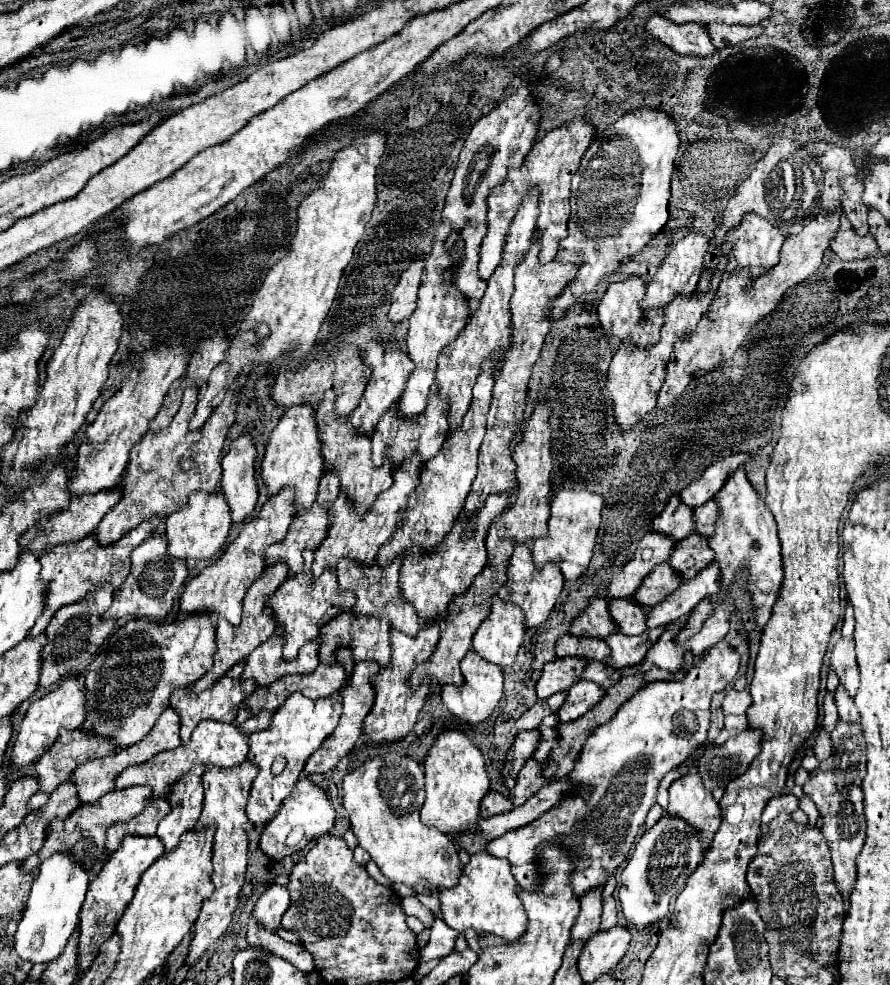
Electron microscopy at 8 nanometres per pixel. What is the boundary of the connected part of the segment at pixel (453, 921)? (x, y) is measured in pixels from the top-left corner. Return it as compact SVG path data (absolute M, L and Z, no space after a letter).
M488 852L472 854L470 862L462 868L458 884L450 890L440 890L442 920L458 930L466 932L468 928L478 932L490 932L506 942L518 940L526 932L526 912L518 898L518 882L510 872L510 862L504 858L494 858Z

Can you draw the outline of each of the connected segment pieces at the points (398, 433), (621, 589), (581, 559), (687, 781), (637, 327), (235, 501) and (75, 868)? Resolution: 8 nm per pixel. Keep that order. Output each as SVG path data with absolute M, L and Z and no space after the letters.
M430 396L428 408L416 420L412 420L412 424L400 424L400 420L396 420L394 410L386 412L380 418L380 424L376 424L376 432L372 436L372 462L376 466L382 466L384 458L388 458L392 464L392 470L396 470L402 466L404 460L418 454L420 472L422 472L426 462L432 460L440 452L440 446L444 444L446 436L448 436L448 422L444 420L444 404L440 404L440 400L436 400L436 396Z
M648 532L640 540L632 562L628 562L624 570L612 580L608 588L608 598L632 598L642 580L652 572L652 568L660 562L670 560L674 546L676 542L670 536Z
M558 490L550 504L548 518L548 536L532 542L532 558L536 568L544 568L544 564L556 564L566 580L576 580L582 576L590 564L594 552L594 540L600 526L600 512L604 500L598 494L586 490Z
M688 774L674 780L668 788L668 794L670 804L666 812L682 818L694 830L694 836L700 840L700 844L708 846L722 822L722 812L710 790L704 788L700 776Z
M628 278L624 282L616 282L616 284L608 286L602 302L598 304L598 318L600 318L600 328L608 336L612 346L618 348L628 338L642 348L650 348L658 342L656 330L644 330L646 320L644 320L644 314L640 308L640 302L644 300L644 296L646 296L646 288L644 288L644 282L640 278Z
M248 434L236 438L230 444L228 454L222 458L222 480L220 490L230 506L232 526L242 526L242 522L254 510L258 488L254 478L254 458L256 448Z
M66 852L52 854L48 860L40 864L40 872L34 878L32 892L26 902L26 910L22 912L22 920L14 934L14 950L22 960L32 964L50 964L54 962L66 948L68 938L76 930L78 912L84 902L88 890L88 876L80 864L72 860Z

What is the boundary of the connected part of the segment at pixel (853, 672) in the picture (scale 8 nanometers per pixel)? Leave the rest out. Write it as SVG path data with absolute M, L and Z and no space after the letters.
M846 638L838 640L838 644L830 654L830 666L836 672L840 684L850 694L850 698L854 698L858 692L858 664L856 664L852 640L846 640Z

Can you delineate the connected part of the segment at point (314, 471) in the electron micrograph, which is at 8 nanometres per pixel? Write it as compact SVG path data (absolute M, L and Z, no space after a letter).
M292 406L272 430L270 440L266 444L266 454L262 458L262 480L268 488L270 496L276 496L282 488L294 488L294 508L296 512L308 510L318 494L318 482L322 478L322 464L320 464L320 440L316 436L316 422L314 410L308 406Z

